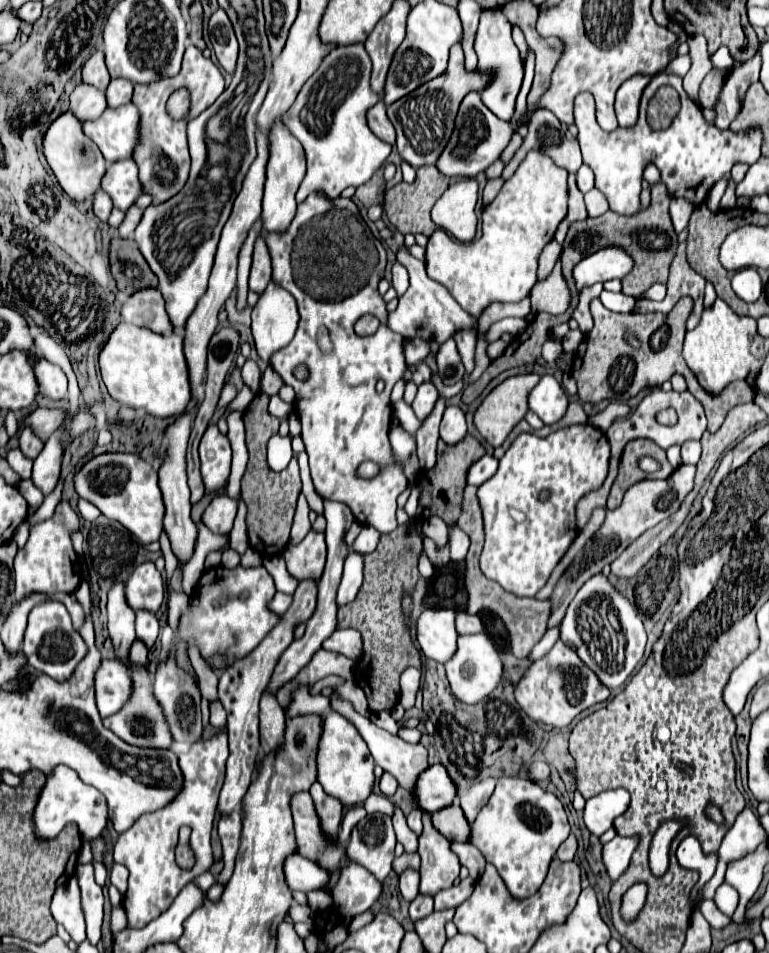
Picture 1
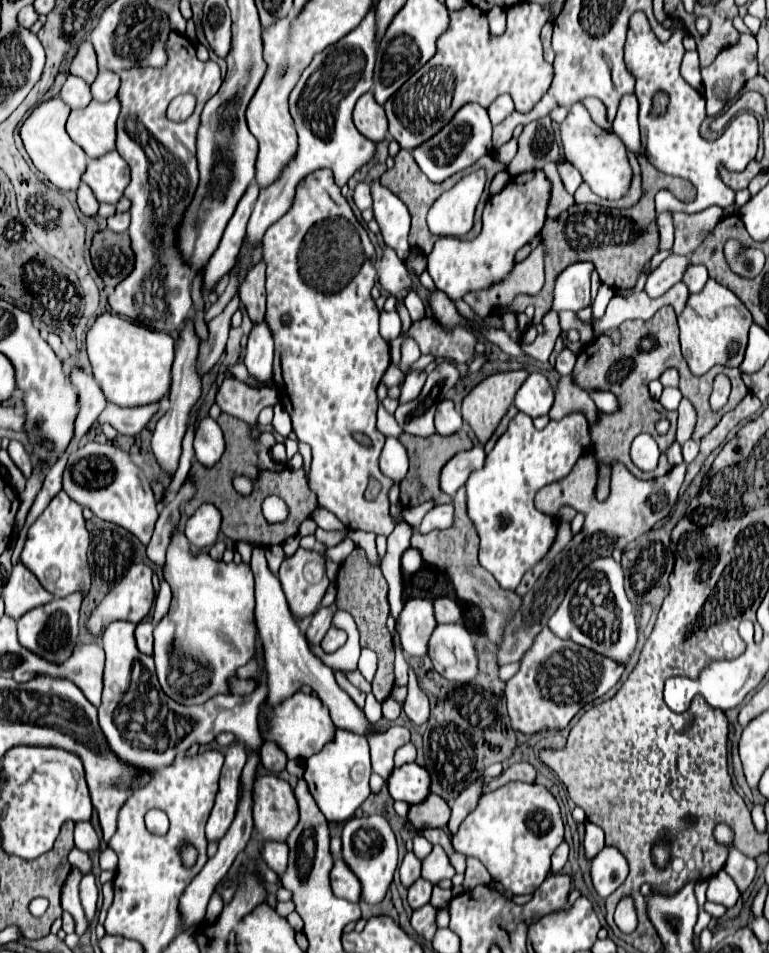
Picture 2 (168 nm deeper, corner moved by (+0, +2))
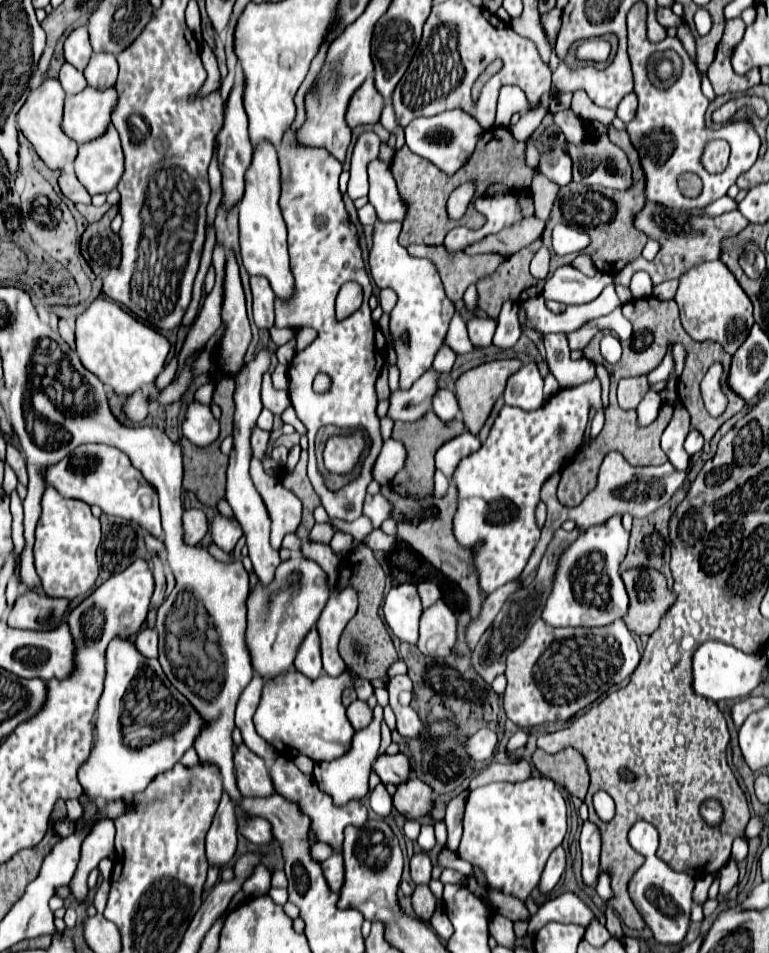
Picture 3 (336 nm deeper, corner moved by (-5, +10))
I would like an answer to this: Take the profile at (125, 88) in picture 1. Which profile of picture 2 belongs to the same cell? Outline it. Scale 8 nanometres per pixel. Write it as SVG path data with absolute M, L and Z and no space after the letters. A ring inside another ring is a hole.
M98 72L94 84L90 84L92 98L98 102L108 102L110 98L116 96L120 86L120 76L114 72Z

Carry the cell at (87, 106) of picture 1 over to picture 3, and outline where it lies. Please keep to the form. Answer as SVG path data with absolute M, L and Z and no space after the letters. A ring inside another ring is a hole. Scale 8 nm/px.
M63 64L61 72L59 72L59 82L65 90L67 96L73 96L73 94L79 94L85 86L87 86L87 80L83 76L83 72L79 72L77 68L73 68L71 64Z

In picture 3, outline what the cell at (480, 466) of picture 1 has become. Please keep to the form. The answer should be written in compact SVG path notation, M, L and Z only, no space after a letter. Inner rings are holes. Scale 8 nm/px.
M465 430L463 436L455 438L453 442L449 442L447 446L443 446L443 448L435 454L435 464L437 464L437 468L445 474L445 478L447 478L449 482L453 482L453 474L455 474L453 468L457 468L457 464L459 464L465 456L473 454L475 450L479 450L479 446L481 446L479 438Z

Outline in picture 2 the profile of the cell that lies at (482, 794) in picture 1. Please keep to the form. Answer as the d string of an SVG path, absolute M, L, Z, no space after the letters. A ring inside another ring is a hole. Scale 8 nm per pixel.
M482 782L466 788L466 790L454 800L454 804L450 806L452 814L450 814L450 822L448 822L448 832L450 832L450 834L458 832L460 822L466 818L466 814L470 814L470 812L476 808L480 796L482 796Z

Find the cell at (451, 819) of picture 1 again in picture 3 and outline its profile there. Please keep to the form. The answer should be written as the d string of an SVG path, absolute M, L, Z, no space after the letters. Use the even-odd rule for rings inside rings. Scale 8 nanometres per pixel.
M411 778L407 784L397 786L397 792L393 796L393 806L407 818L417 820L427 816L435 806L435 794L433 788L421 782L419 778Z

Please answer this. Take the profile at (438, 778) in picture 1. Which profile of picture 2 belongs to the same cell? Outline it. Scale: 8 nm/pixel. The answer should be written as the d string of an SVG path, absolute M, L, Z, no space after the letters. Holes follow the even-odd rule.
M416 762L404 764L402 768L394 768L390 772L386 786L394 800L418 804L430 794L430 774Z

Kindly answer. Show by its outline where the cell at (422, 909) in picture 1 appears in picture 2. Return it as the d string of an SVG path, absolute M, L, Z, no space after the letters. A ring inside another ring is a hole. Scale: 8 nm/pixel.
M418 878L408 888L408 904L410 904L410 908L420 908L420 906L428 904L430 902L430 894L432 894L432 884L428 880Z

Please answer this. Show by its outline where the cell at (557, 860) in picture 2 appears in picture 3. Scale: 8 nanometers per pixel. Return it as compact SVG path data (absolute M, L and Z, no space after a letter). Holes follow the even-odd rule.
M557 846L551 852L549 862L547 862L545 870L543 870L543 876L541 876L541 882L539 882L541 892L549 892L559 882L563 870L565 870L565 850L563 850L563 846Z

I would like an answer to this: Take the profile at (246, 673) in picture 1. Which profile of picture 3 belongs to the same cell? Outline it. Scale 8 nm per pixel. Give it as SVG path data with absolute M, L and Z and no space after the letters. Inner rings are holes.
M223 792L219 810L207 832L207 860L209 864L227 864L237 848L237 816L233 800Z

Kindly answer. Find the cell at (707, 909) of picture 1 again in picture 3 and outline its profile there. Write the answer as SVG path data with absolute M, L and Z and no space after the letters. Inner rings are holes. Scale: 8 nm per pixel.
M731 858L723 868L721 868L721 878L719 878L719 894L729 894L731 890L733 890L733 886L737 884L737 876L739 876L739 872L737 872L737 864L735 864L735 860Z

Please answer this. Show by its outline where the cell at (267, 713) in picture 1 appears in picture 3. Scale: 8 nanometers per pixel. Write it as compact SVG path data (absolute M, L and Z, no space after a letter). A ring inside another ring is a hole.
M277 756L275 762L271 764L271 778L273 778L273 784L277 788L277 792L293 802L297 802L301 808L305 808L305 812L311 816L313 824L311 824L311 830L315 832L315 840L321 840L321 842L327 842L331 844L335 850L341 850L341 844L343 844L343 830L345 826L353 824L353 826L361 826L365 820L367 820L367 810L361 802L355 802L355 804L347 804L347 808L335 808L335 804L331 804L331 798L323 792L319 792L319 788L315 788L315 782L311 780L311 776L305 776L295 764L293 760L287 760L283 756Z

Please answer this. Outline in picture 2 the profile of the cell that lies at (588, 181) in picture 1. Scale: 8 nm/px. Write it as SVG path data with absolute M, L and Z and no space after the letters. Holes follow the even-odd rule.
M564 162L564 164L558 164L558 174L560 174L560 178L562 178L562 182L564 182L566 190L568 190L570 194L574 194L574 192L576 192L576 188L580 186L580 182L582 182L580 172L578 172L572 164Z

